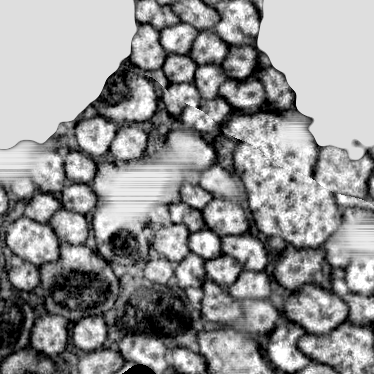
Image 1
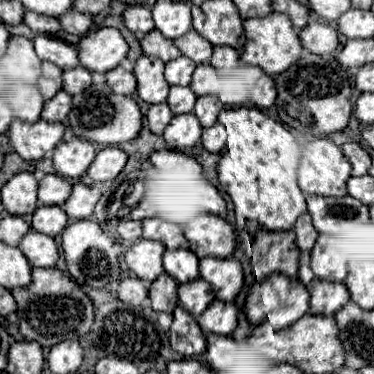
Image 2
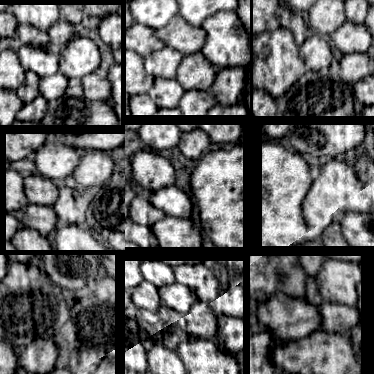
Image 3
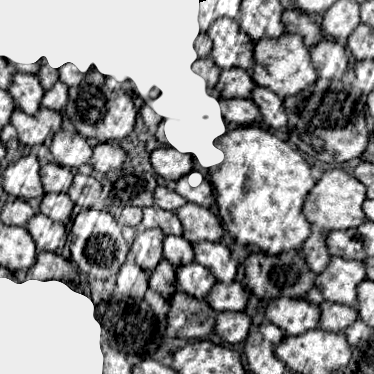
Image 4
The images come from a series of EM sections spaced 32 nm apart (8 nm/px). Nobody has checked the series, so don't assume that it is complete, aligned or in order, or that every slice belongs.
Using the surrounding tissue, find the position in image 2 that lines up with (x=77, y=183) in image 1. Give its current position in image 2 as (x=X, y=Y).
(x=47, y=205)

